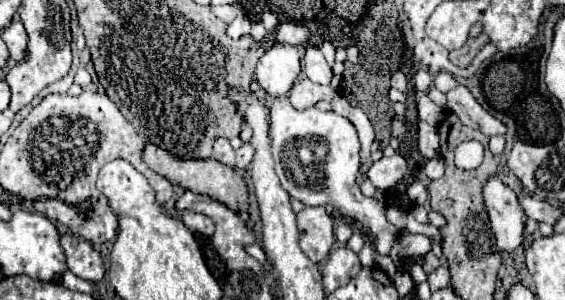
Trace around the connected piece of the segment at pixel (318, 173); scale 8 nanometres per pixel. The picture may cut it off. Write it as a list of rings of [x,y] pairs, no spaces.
[[[257,81],[251,83],[251,89],[271,113],[273,159],[283,189],[305,205],[333,205],[341,215],[359,221],[377,239],[377,251],[381,255],[389,255],[399,233],[395,225],[387,221],[383,207],[375,199],[363,197],[355,183],[359,173],[359,139],[353,123],[333,111],[325,113],[315,107],[297,111],[289,103],[289,97],[271,97]]]

